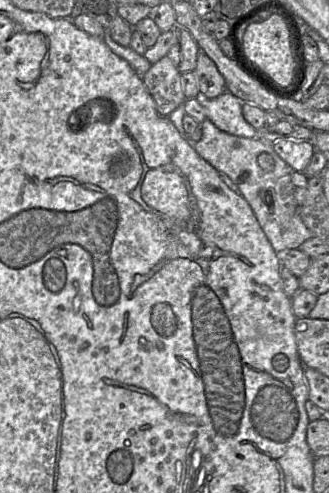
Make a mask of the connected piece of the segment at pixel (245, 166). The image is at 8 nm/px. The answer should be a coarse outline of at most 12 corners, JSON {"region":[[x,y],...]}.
{"region":[[218,129],[194,149],[236,184],[276,253],[313,233],[276,181],[294,170],[273,143]]}

